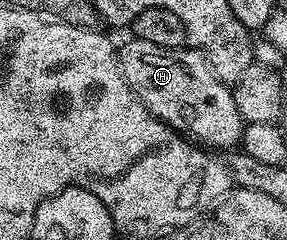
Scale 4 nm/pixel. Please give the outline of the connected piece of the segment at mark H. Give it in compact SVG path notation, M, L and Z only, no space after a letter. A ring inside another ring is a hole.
M132 37L130 41L118 47L119 63L129 88L133 88L141 104L149 108L154 118L159 118L172 130L182 131L207 148L235 148L242 143L245 123L237 110L232 87L211 71L211 65L198 50L157 48L157 44L149 44L149 40L137 37Z

